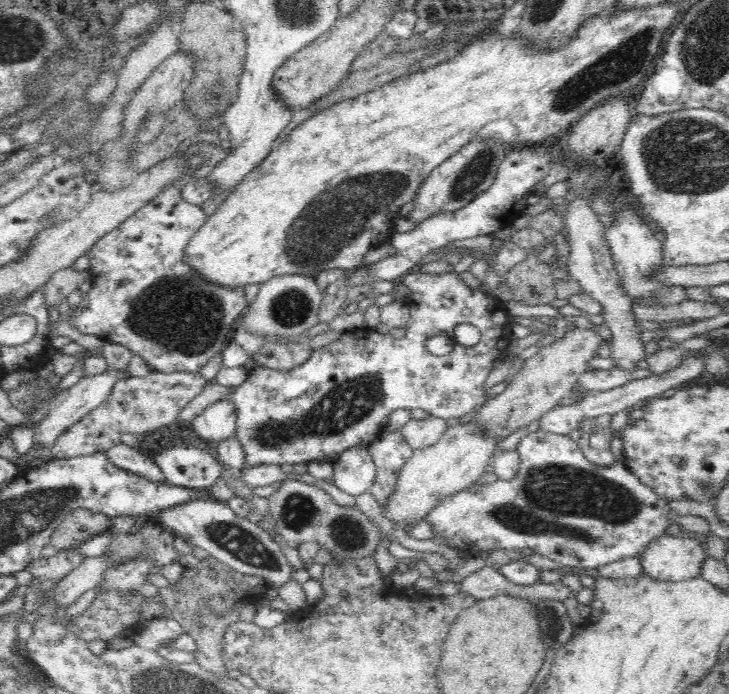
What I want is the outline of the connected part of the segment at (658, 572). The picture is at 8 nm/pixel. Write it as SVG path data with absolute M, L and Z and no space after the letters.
M665 534L654 538L638 557L644 575L656 580L682 582L701 576L702 562L708 556L705 547L696 539Z

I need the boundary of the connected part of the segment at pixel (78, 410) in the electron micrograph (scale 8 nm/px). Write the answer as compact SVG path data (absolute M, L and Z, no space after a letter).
M128 367L122 368L122 370L108 369L104 370L102 374L84 377L72 386L72 388L58 392L58 394L46 404L49 406L46 416L40 422L32 425L35 444L39 444L42 448L51 449L62 433L79 420L82 420L82 417L86 416L92 409L98 408L98 405L101 405L108 398L114 384L116 384L118 380L125 379L126 377L130 377Z

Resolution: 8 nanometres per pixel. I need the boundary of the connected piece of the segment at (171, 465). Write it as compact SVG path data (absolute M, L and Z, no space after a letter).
M173 445L167 446L160 454L152 455L155 459L155 464L162 470L169 484L176 486L185 486L186 488L202 488L208 489L218 481L218 478L223 474L223 466L216 461L210 453L194 447L193 445Z

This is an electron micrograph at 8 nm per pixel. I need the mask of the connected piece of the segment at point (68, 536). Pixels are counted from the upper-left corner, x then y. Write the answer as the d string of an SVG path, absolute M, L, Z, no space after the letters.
M76 509L67 514L51 536L51 545L65 550L80 546L82 542L110 530L110 518L101 512Z

